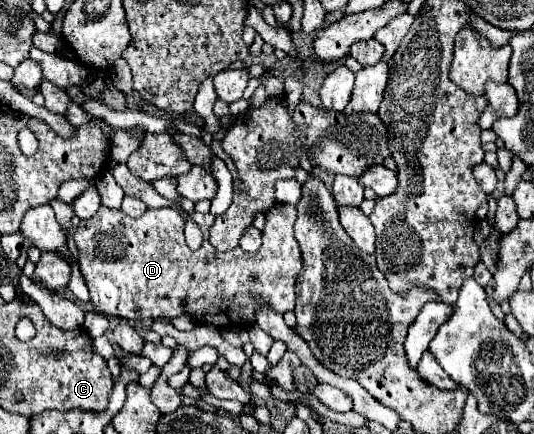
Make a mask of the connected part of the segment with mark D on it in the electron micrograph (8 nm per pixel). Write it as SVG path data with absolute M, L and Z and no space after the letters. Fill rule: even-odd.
M275 204L267 212L263 244L259 252L249 254L241 248L231 252L217 252L207 242L207 230L211 222L215 222L213 214L189 214L197 222L203 232L203 244L199 250L189 250L183 236L183 214L177 208L149 208L141 218L131 218L123 210L99 210L93 218L81 220L79 228L73 234L73 240L79 248L79 268L85 276L87 288L91 292L91 302L97 312L105 316L117 316L125 320L157 320L157 318L175 318L183 314L183 300L187 302L187 312L193 320L201 324L213 324L217 328L241 326L247 320L253 322L253 296L259 294L267 298L279 312L287 312L295 308L295 278L301 272L301 250L293 236L295 224L295 206L291 204Z

